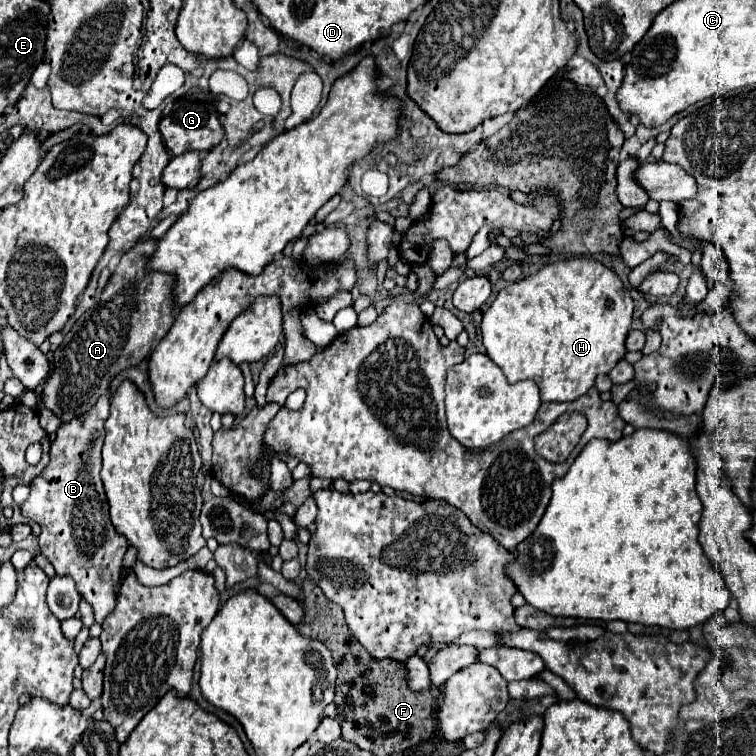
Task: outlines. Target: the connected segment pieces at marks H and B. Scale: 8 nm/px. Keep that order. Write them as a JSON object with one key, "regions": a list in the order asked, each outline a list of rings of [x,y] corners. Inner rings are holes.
{"regions":[[[[568,259],[568,261],[546,265],[538,273],[534,273],[534,275],[530,275],[526,279],[520,279],[520,281],[512,283],[510,287],[502,289],[498,293],[496,301],[484,313],[484,319],[482,319],[482,325],[480,325],[480,329],[482,329],[482,343],[486,347],[486,355],[504,371],[508,383],[516,383],[516,381],[522,381],[522,379],[532,379],[538,385],[538,389],[540,389],[540,399],[542,401],[574,401],[574,399],[582,397],[594,385],[594,379],[600,373],[610,373],[610,369],[620,359],[624,359],[624,353],[626,353],[624,341],[626,341],[628,331],[630,331],[632,311],[634,311],[634,301],[632,301],[630,293],[626,291],[626,287],[622,285],[622,281],[618,279],[618,275],[612,269],[604,267],[602,263],[590,261],[590,259]]],[[[106,393],[106,397],[100,397],[90,413],[84,413],[82,417],[72,419],[70,423],[58,427],[56,439],[50,445],[50,463],[42,469],[38,477],[34,477],[34,481],[30,483],[30,495],[22,505],[22,515],[34,519],[42,527],[38,535],[42,555],[54,565],[56,575],[66,575],[74,579],[78,593],[92,605],[96,613],[96,623],[102,623],[114,611],[116,605],[114,585],[120,579],[122,557],[128,549],[126,539],[116,533],[114,525],[110,525],[108,501],[100,479],[102,469],[100,451],[104,443],[104,421],[108,419],[108,413],[110,413],[110,393]]]]}

